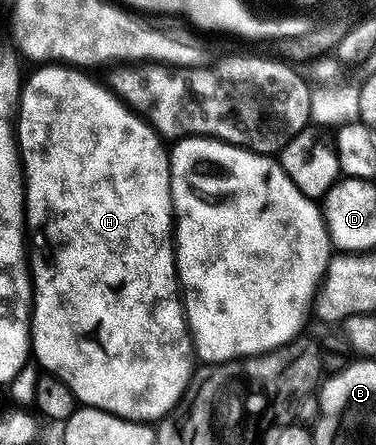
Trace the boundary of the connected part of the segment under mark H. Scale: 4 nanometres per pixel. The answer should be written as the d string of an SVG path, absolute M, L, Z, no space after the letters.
M58 62L39 66L22 85L17 105L17 143L23 165L23 197L25 198L25 228L29 233L29 271L33 285L31 305L31 351L34 363L43 372L51 372L69 390L73 390L80 405L105 410L126 420L158 422L175 409L175 403L185 394L197 367L197 357L191 346L191 332L183 314L179 275L175 269L175 214L171 207L171 157L158 132L136 112L132 112L106 83L94 80L94 75L74 66Z

